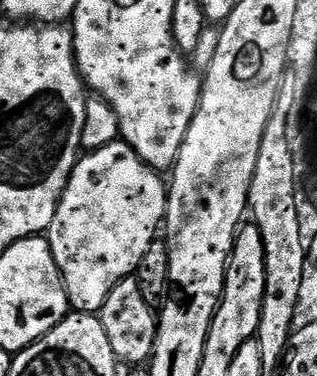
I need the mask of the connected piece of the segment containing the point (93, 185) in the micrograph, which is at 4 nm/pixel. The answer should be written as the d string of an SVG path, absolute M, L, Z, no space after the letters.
M119 141L112 145L104 145L100 149L83 154L81 158L79 158L77 165L74 167L72 177L60 197L60 205L56 209L56 217L52 217L50 230L45 232L44 235L44 238L50 242L52 257L56 261L58 272L62 274L62 280L66 286L66 296L68 297L71 308L73 308L75 312L84 315L93 315L101 311L104 301L108 301L108 293L112 293L112 289L116 289L116 285L120 285L120 281L131 278L131 276L137 272L140 261L144 261L144 253L148 253L148 249L159 238L160 228L163 226L166 218L167 198L168 187L164 182L163 176L155 171L154 168L149 167L149 165L147 165L147 163L124 141Z

